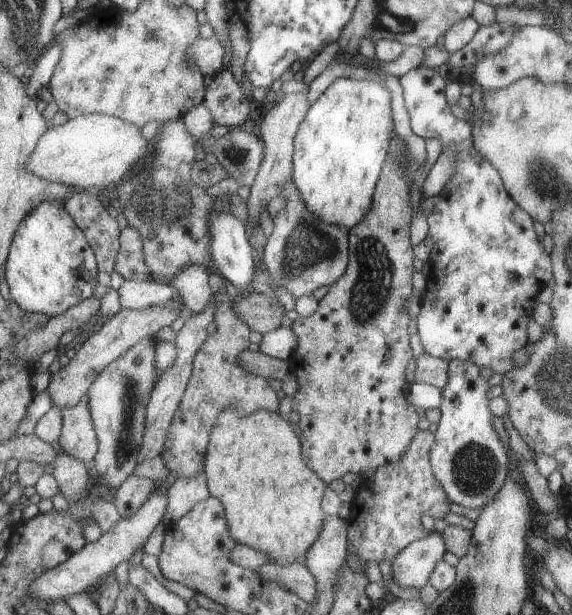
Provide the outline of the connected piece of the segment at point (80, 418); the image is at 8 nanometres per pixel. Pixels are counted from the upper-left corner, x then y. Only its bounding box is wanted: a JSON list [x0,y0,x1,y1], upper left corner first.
[58,400,98,465]

